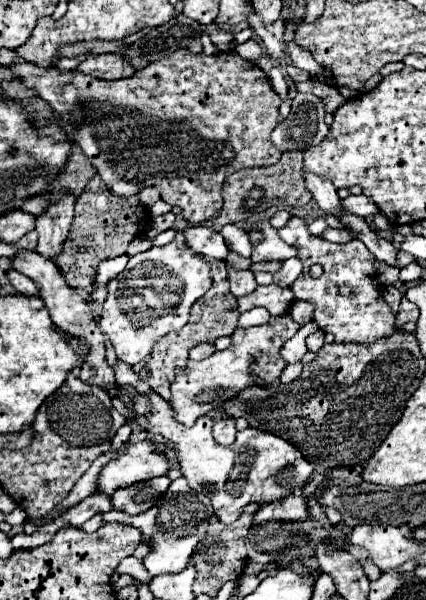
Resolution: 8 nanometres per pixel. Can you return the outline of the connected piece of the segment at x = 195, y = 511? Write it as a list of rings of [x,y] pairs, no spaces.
[[[181,476],[171,482],[167,492],[161,496],[161,500],[147,512],[129,516],[129,514],[121,514],[113,510],[113,514],[115,514],[115,520],[123,524],[133,524],[135,528],[143,532],[143,540],[149,542],[151,546],[151,552],[147,554],[143,564],[151,576],[157,576],[163,572],[181,572],[187,568],[195,546],[205,538],[209,518],[213,516],[213,506],[209,502],[209,496],[201,492],[193,492],[187,480],[183,480]]]

